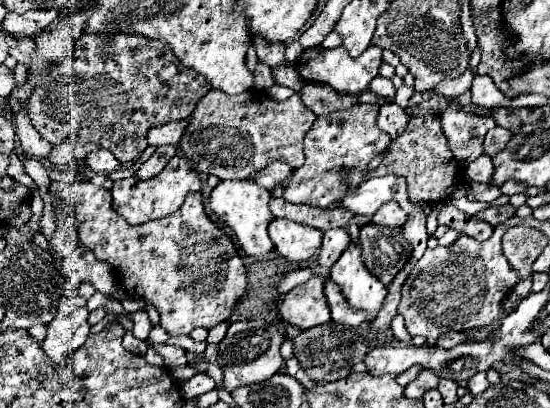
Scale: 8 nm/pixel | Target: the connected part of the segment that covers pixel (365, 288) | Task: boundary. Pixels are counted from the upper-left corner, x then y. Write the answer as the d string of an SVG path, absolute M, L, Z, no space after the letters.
M350 244L342 258L336 260L330 268L330 278L340 286L348 306L362 310L368 322L376 318L386 296L386 286L366 270L356 244Z

